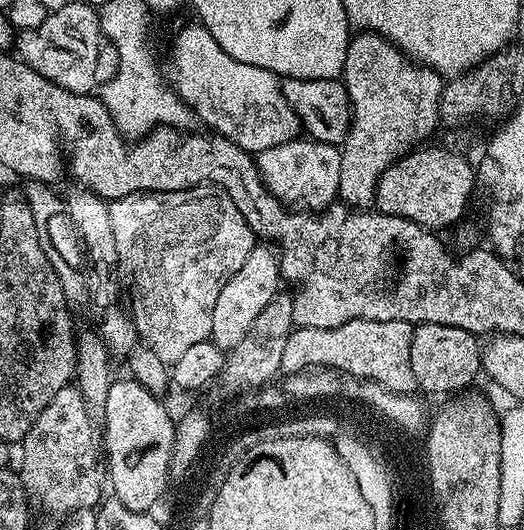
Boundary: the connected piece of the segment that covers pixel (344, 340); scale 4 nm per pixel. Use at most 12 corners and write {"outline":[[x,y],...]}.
{"outline":[[414,325],[294,327],[281,372],[333,368],[418,391]]}

